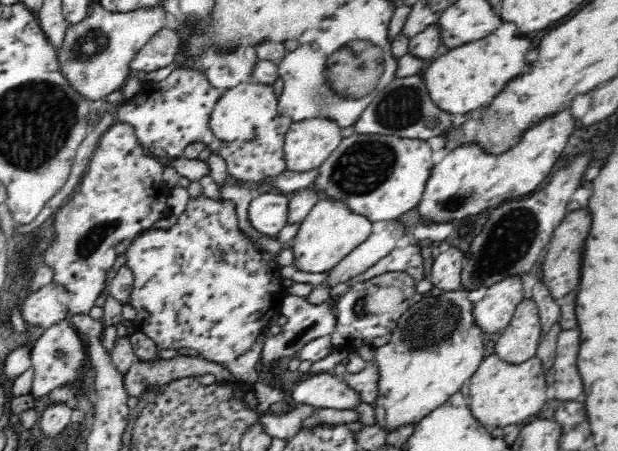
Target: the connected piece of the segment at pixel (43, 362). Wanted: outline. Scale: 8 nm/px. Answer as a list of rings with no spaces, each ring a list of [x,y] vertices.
[[[66,318],[59,324],[55,324],[47,330],[43,330],[39,339],[31,348],[32,366],[35,370],[35,377],[32,381],[31,396],[38,398],[49,394],[55,387],[63,384],[74,384],[79,376],[83,376],[82,369],[87,366],[87,352],[85,342],[80,334],[70,325]]]

